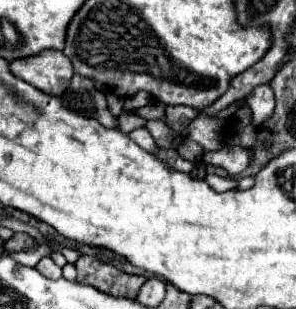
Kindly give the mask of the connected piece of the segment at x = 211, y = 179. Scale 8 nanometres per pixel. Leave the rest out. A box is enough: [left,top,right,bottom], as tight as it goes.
[205,173,239,191]

